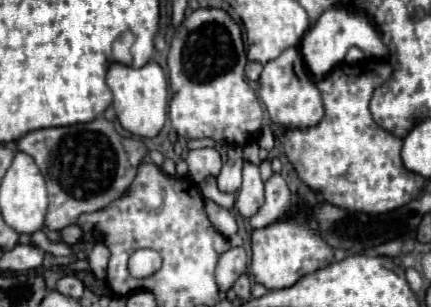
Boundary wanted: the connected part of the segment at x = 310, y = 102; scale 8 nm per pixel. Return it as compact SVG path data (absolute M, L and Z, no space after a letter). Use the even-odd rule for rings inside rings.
M287 48L279 58L265 64L261 74L259 98L269 110L269 116L277 124L285 124L287 128L309 128L315 126L323 118L323 104L319 90L309 78L303 58L297 48Z

